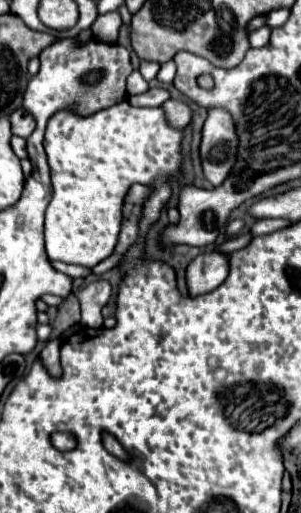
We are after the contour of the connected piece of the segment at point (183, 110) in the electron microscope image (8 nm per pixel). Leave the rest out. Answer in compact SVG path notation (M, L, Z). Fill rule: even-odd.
M169 99L169 101L163 105L163 109L165 109L167 119L169 119L169 123L171 123L173 127L183 129L183 127L187 127L187 125L191 123L193 113L191 113L191 107L189 107L187 103L177 101L177 99Z

